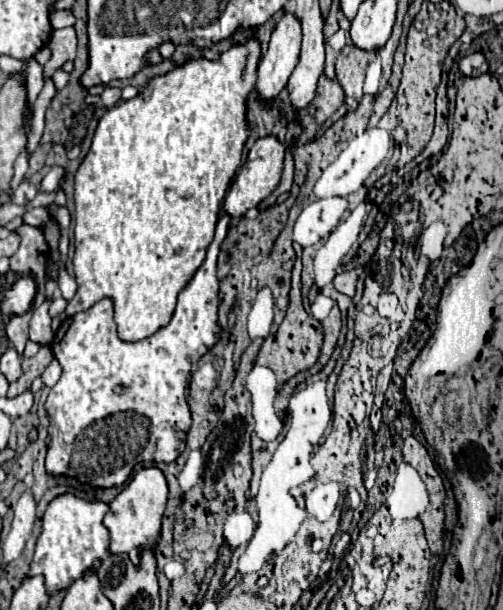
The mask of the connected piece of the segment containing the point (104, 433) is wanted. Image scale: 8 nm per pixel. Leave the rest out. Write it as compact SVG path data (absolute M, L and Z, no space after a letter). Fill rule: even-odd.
M224 214L215 229L215 237L207 249L203 265L195 271L191 281L181 289L171 321L147 339L127 343L121 341L113 319L113 301L101 299L91 309L75 313L55 333L51 351L61 363L61 379L51 387L45 409L53 427L53 439L47 451L47 471L51 475L71 475L81 483L93 487L117 487L127 481L131 469L141 461L175 461L185 449L185 435L191 427L187 405L187 383L191 365L201 359L221 339L217 321L219 281L215 277L217 255L223 237L227 235L231 217Z

